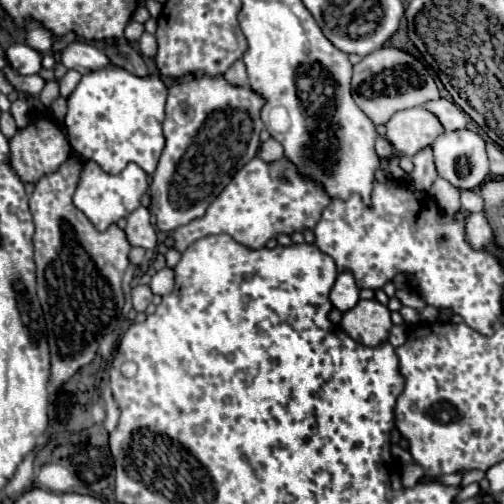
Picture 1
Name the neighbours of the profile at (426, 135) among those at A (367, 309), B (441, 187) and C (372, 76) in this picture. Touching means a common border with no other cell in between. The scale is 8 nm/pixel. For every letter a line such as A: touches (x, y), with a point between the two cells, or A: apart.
A: apart
B: apart
C: touches (401, 110)

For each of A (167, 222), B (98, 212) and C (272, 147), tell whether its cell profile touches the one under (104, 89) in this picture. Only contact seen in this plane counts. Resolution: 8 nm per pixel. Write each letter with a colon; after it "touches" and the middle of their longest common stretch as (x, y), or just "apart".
A: touches (162, 131)
B: touches (120, 171)
C: apart

